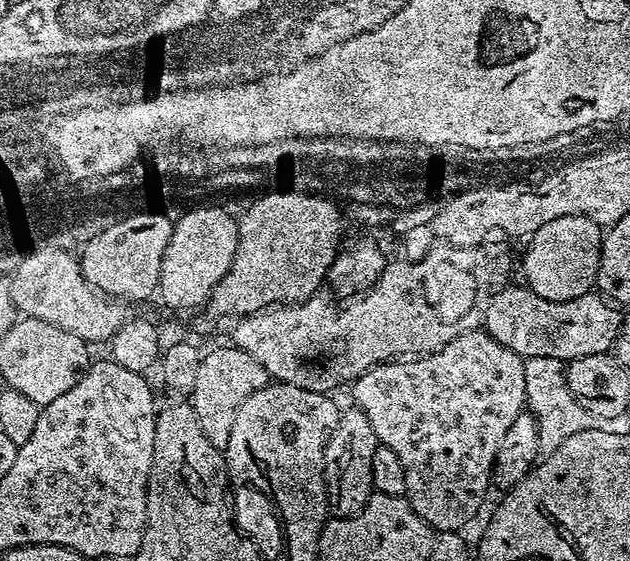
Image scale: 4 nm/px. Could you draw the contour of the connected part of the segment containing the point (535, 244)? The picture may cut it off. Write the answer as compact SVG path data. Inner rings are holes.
M572 215L553 218L537 231L522 236L515 246L513 285L528 300L544 308L564 310L579 305L589 295L600 247L599 231L589 221Z

